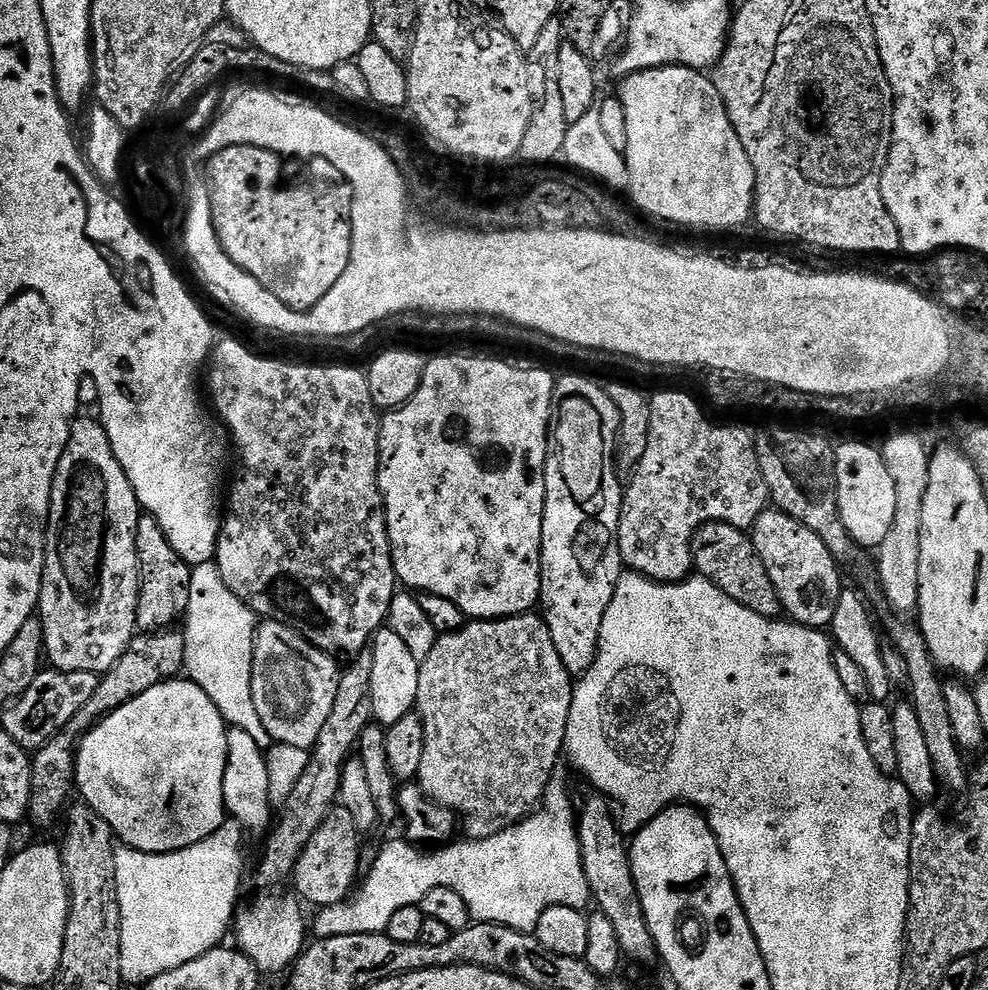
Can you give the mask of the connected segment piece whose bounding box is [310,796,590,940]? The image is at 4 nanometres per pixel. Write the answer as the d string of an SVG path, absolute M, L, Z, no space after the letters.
M564 796L558 797L556 804L547 804L545 803L520 823L502 830L502 834L494 834L485 840L468 840L463 842L464 844L452 842L435 850L421 850L415 843L404 838L390 841L384 849L376 852L376 861L372 868L367 869L365 876L368 877L365 878L364 885L361 888L359 885L355 889L351 899L343 904L319 909L315 913L316 921L313 924L311 921L310 924L311 935L317 940L325 940L338 938L342 934L351 932L387 933L390 918L395 912L402 910L402 906L419 905L422 898L430 894L430 890L439 888L455 890L467 902L473 921L481 924L510 926L519 932L535 933L538 918L542 918L542 910L550 906L587 909L587 904L590 904L590 893L584 877L582 854L578 851L577 809L571 808Z

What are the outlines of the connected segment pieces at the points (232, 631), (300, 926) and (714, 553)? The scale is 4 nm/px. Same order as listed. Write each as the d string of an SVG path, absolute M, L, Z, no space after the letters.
M215 562L198 564L192 568L190 602L182 620L183 671L187 679L206 690L206 698L210 698L214 706L218 706L225 724L238 730L246 730L246 734L254 738L257 746L268 750L273 747L274 742L270 734L266 734L266 726L262 726L258 710L254 710L254 694L250 690L252 650L257 623L256 613L250 611L246 602L242 602L242 598L238 598L228 589Z
M264 894L268 896L260 896L257 900L252 900L248 905L241 907L234 917L234 936L236 932L235 947L244 953L246 958L250 958L250 962L254 962L256 971L261 974L267 972L284 972L287 973L295 964L296 959L306 947L306 939L304 940L304 932L306 936L306 920L304 924L304 912L301 901L295 895L289 896L272 896L276 894Z
M718 522L703 524L692 539L692 563L705 580L718 585L734 602L754 610L754 614L773 618L781 615L778 590L774 590L774 582L770 582L770 574L766 574L766 566L762 566L762 558L758 558L758 550L754 550L752 537L745 529Z

